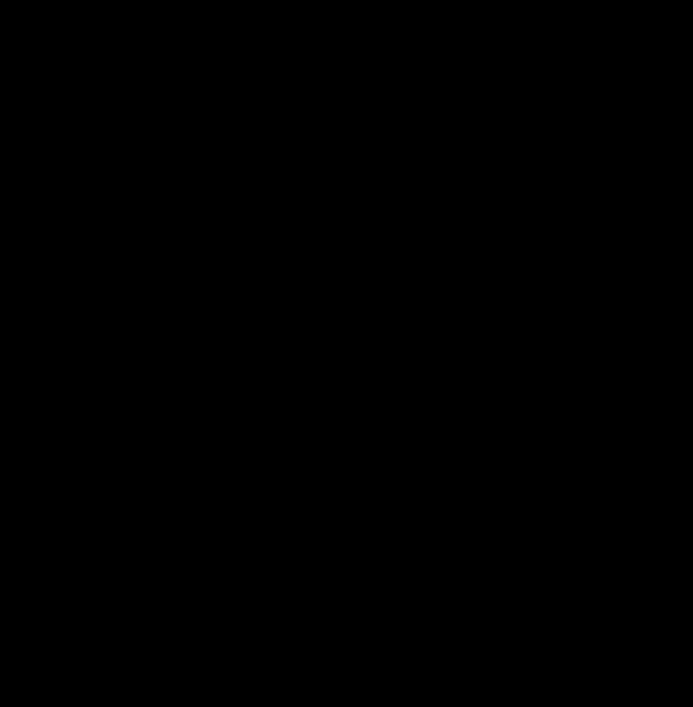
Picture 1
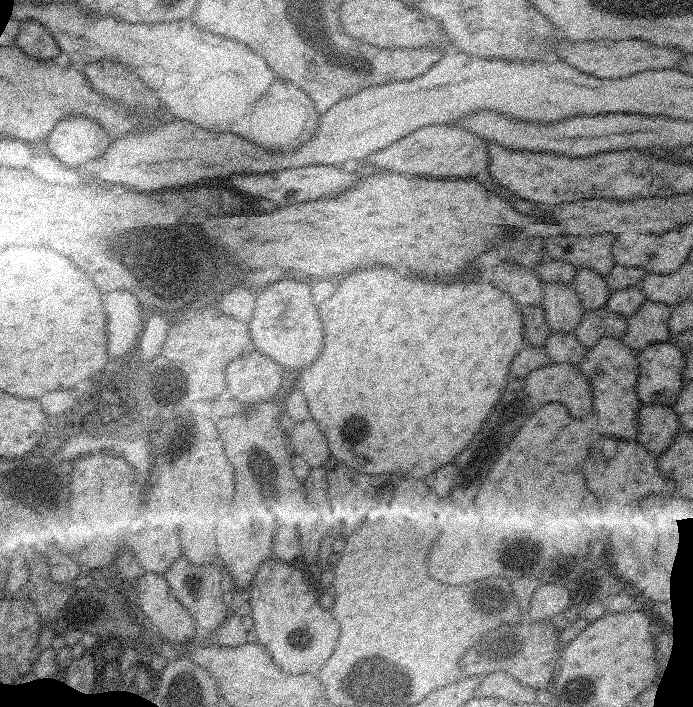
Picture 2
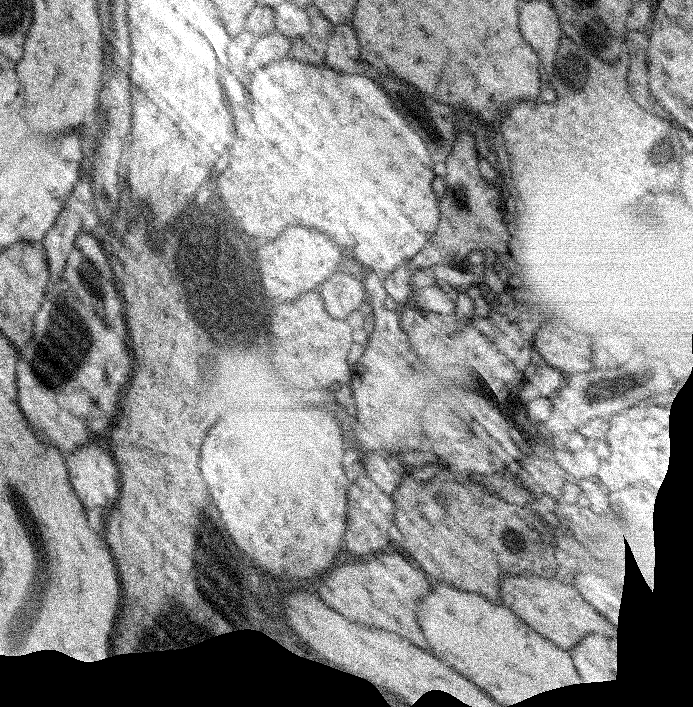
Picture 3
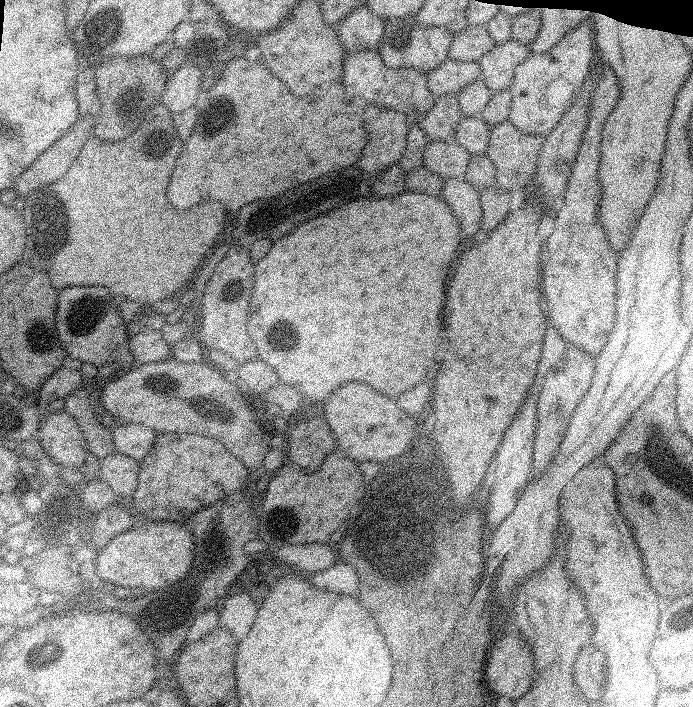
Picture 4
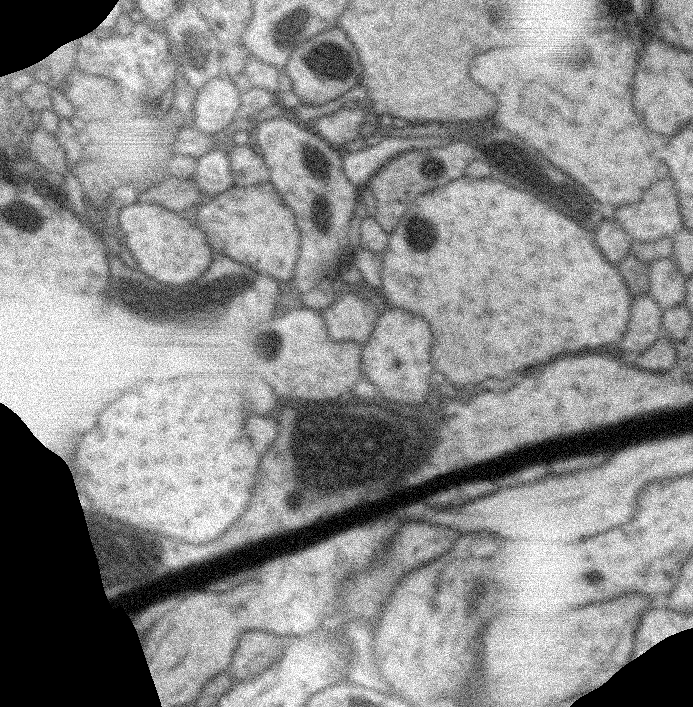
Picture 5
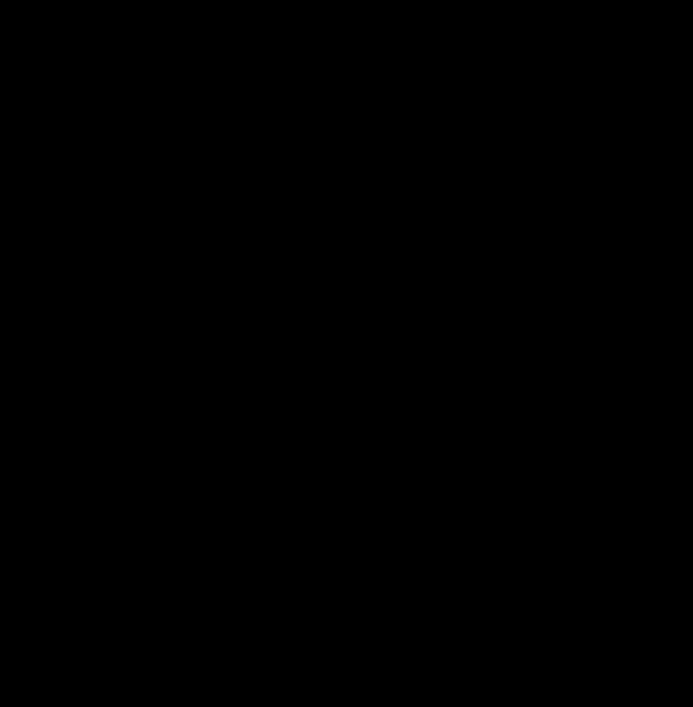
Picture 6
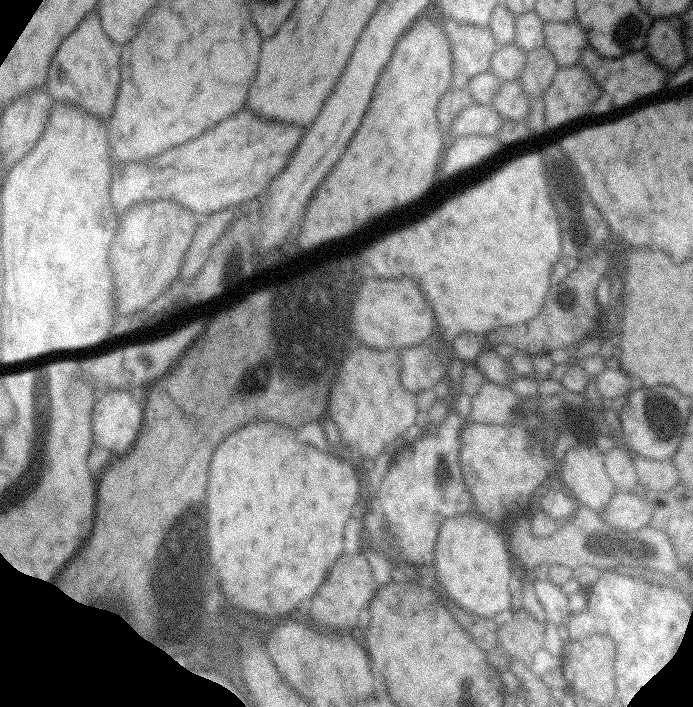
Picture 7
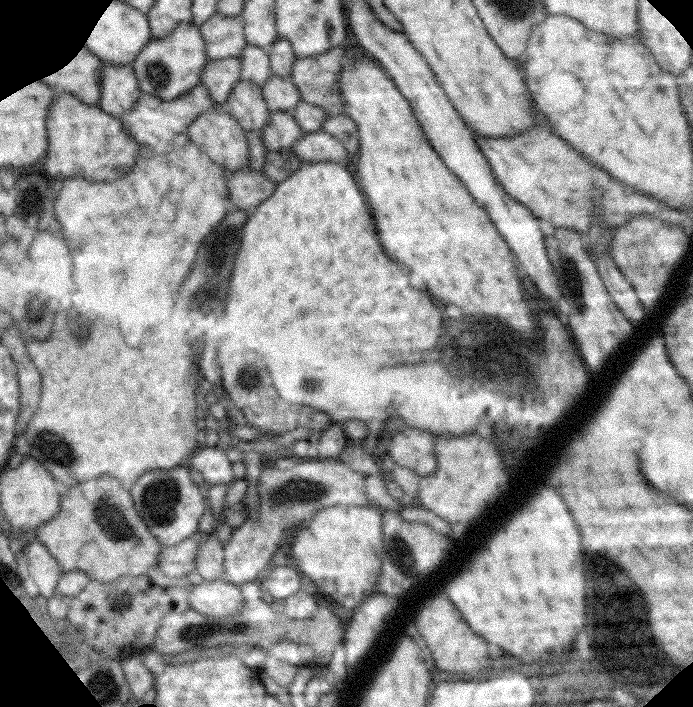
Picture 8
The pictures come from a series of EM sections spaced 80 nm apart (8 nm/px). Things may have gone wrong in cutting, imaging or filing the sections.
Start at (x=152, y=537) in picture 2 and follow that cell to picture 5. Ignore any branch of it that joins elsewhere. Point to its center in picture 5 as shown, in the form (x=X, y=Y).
(x=214, y=175)

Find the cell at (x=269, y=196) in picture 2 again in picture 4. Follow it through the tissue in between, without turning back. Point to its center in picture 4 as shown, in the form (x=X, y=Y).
(x=515, y=464)

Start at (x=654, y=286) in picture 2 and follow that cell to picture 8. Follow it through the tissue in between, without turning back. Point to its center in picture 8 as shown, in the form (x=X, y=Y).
(x=260, y=14)

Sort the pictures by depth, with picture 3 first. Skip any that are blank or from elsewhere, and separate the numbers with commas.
3, 7, 8, 5, 4, 2

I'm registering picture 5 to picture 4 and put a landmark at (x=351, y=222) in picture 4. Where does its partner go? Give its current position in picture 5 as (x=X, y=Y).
(x=555, y=236)

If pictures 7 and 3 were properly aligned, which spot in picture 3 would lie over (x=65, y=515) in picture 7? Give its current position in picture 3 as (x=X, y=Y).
(x=90, y=592)

